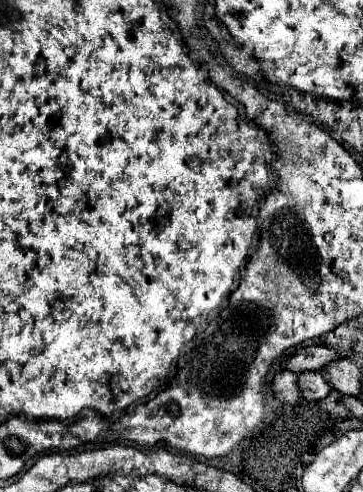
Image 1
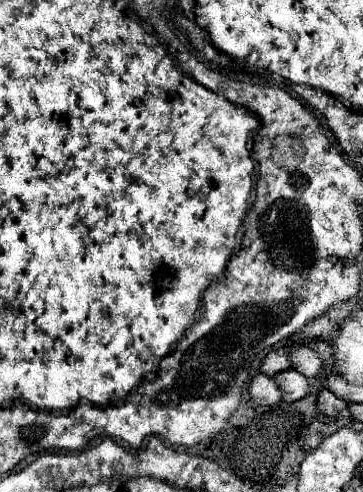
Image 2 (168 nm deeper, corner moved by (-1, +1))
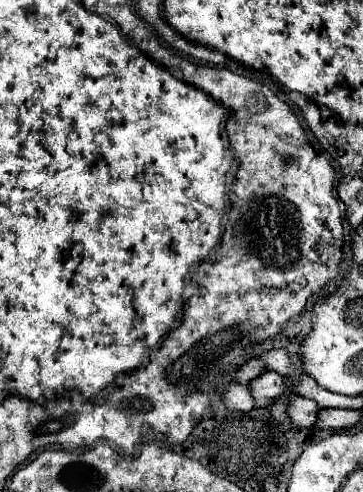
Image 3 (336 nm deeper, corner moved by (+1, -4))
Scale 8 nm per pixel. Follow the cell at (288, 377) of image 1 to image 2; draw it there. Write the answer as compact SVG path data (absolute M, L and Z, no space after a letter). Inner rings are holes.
M256 374L248 390L250 390L252 400L258 404L280 404L282 400L282 392L278 384L274 382L272 376L266 376L266 374Z

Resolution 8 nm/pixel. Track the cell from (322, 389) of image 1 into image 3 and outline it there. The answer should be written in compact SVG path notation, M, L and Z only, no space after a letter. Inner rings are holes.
M266 371L262 373L262 377L256 377L248 385L250 385L250 393L254 393L256 407L268 407L284 391L284 377L280 377L274 371Z

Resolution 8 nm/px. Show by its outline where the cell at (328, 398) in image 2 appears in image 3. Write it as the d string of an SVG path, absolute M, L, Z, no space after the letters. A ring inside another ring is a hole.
M292 395L288 403L288 413L290 413L290 421L294 421L296 427L314 427L318 407L312 399Z

